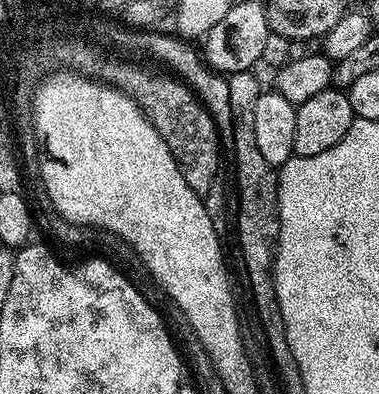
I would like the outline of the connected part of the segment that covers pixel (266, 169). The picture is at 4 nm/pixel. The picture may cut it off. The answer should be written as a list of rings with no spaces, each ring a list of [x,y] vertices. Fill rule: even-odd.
[[[239,71],[229,77],[229,106],[232,107],[234,134],[231,139],[233,158],[235,160],[235,184],[237,186],[237,236],[239,248],[243,258],[243,264],[247,270],[247,280],[251,288],[251,302],[254,311],[261,308],[259,302],[273,302],[273,306],[279,306],[276,300],[274,281],[275,248],[279,240],[280,216],[279,216],[279,184],[278,175],[274,167],[265,161],[261,150],[257,147],[257,138],[254,137],[254,107],[261,91],[261,85],[254,71]]]

